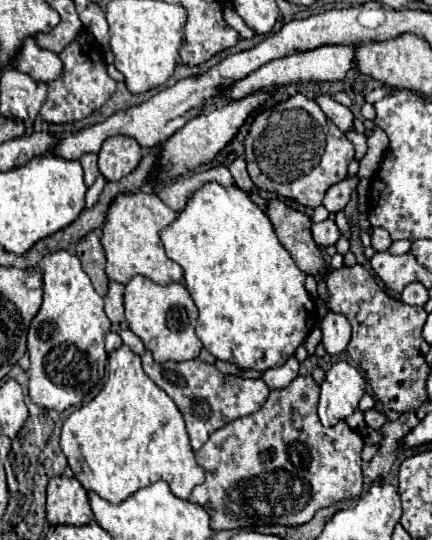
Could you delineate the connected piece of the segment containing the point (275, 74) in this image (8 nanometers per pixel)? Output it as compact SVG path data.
M324 45L324 47L318 47L314 51L306 51L306 53L282 57L282 59L274 59L274 61L262 65L260 69L256 69L254 73L250 73L248 77L244 77L238 83L234 83L224 93L226 93L228 99L242 99L242 97L246 97L246 95L250 95L254 91L274 89L274 87L282 87L282 85L290 85L290 83L338 81L338 79L344 79L346 71L354 65L352 61L354 61L354 47L348 47L348 45Z

